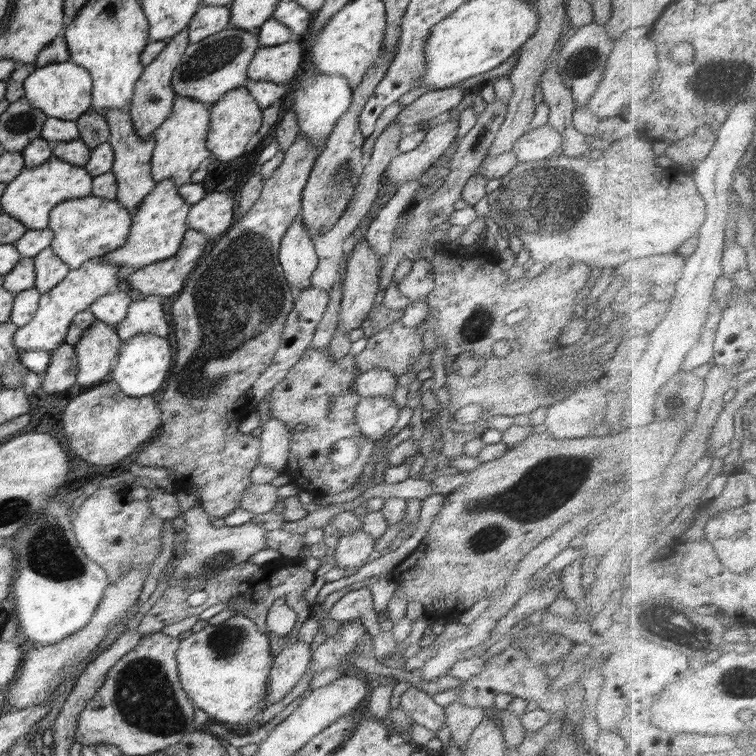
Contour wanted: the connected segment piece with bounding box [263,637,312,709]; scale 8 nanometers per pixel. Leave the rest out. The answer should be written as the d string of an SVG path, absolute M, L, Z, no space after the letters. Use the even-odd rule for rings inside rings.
M298 637L287 644L271 663L270 674L266 680L267 693L263 708L280 702L307 672L311 662L310 644L298 641Z

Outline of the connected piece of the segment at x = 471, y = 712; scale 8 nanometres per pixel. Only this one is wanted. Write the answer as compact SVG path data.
M453 701L444 709L446 715L445 724L451 732L451 738L460 747L462 754L465 753L465 746L474 729L488 715L487 710L469 707L460 701Z

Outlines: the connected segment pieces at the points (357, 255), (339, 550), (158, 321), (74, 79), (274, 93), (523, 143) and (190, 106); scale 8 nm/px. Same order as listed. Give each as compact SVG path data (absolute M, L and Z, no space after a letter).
M365 239L361 240L352 248L352 254L346 260L345 277L342 282L343 295L341 309L339 311L338 331L348 331L359 328L359 326L367 318L372 308L375 296L380 294L379 290L379 268L381 267L381 259L372 250L370 243Z
M363 530L343 534L333 555L338 568L344 568L346 576L357 572L375 555L375 542L374 538Z
M146 298L132 301L126 318L115 327L123 341L137 334L155 334L164 338L168 337L170 332L164 317L162 301L148 301Z
M71 61L36 67L23 82L25 97L34 108L40 109L47 117L69 121L78 120L84 112L91 109L92 87L91 74Z
M305 73L300 76L300 82L294 80L284 84L248 79L245 87L262 110L281 99L285 101L286 105L291 103L300 128L299 134L317 145L325 142L336 121L351 105L353 95L353 88L349 85L348 79L341 74L327 75L318 73L317 75L311 75Z
M546 124L538 128L531 128L526 134L520 136L511 151L519 162L532 162L555 156L561 144L561 134Z
M187 96L174 97L172 114L156 127L152 136L155 147L151 156L150 176L156 181L172 179L176 187L190 181L190 176L211 155L206 148L206 135L210 122L208 104L196 102Z

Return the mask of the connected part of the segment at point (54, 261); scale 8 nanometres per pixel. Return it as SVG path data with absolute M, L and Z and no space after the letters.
M47 246L33 257L35 287L44 294L52 290L70 271L69 266Z

